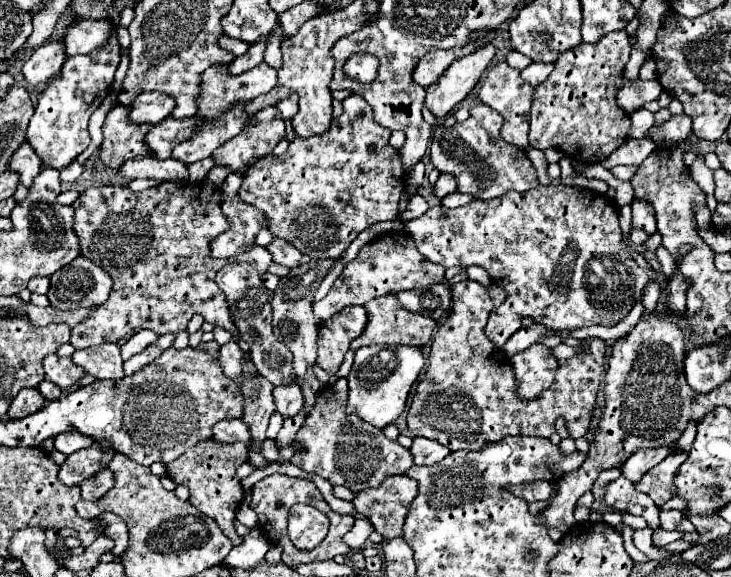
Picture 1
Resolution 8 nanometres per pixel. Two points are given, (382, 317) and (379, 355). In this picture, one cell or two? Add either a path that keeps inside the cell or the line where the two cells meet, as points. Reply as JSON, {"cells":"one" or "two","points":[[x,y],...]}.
{"cells":"two","points":[[355,351],[358,350],[358,348],[361,348],[362,346],[371,346],[374,344],[413,346],[422,349]]}

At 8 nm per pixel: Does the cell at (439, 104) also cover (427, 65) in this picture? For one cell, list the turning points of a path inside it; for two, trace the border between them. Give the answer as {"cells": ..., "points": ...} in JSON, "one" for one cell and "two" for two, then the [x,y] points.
{"cells":"two","points":[[425,89],[434,84],[452,62],[462,58],[462,56],[475,52],[478,48],[481,48],[481,44]]}

